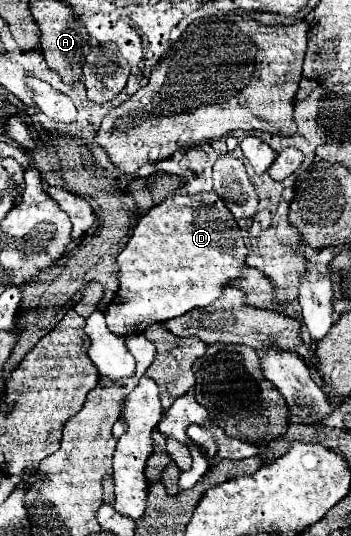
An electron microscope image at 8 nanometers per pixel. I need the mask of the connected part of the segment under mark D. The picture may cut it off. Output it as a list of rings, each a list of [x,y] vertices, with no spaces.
[[[215,191],[165,199],[139,219],[125,249],[117,257],[119,291],[103,311],[107,329],[115,335],[127,337],[143,333],[149,325],[179,317],[195,307],[207,307],[221,295],[221,289],[229,279],[239,277],[239,269],[245,265],[245,255],[247,247],[241,229]]]

